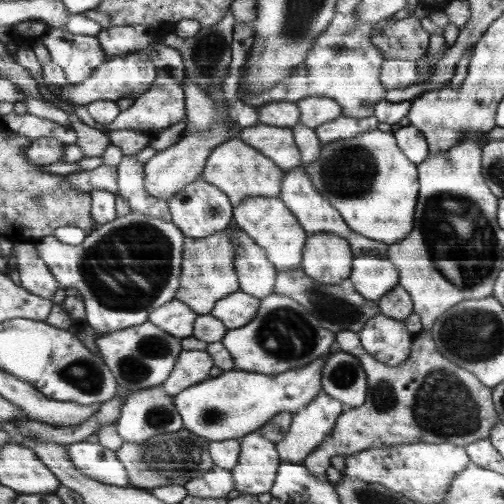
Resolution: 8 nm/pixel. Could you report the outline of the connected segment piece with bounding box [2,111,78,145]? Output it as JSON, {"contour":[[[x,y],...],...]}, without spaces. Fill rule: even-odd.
{"contour":[[[12,111],[2,118],[7,124],[6,128],[10,131],[27,136],[32,140],[42,137],[57,138],[64,145],[68,145],[75,144],[78,139],[77,132],[73,128],[30,113],[17,114]]]}

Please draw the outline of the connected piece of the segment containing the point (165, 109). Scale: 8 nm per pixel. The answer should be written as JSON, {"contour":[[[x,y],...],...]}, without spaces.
{"contour":[[[166,70],[157,71],[152,87],[136,98],[130,105],[130,108],[122,110],[118,118],[110,124],[100,124],[100,122],[96,122],[94,118],[90,116],[88,110],[86,110],[87,106],[72,104],[72,107],[74,108],[75,114],[83,123],[92,128],[96,128],[99,131],[137,130],[151,137],[180,122],[180,120],[183,120],[184,116],[187,114],[184,85],[181,81],[176,80],[169,72],[166,72]]]}

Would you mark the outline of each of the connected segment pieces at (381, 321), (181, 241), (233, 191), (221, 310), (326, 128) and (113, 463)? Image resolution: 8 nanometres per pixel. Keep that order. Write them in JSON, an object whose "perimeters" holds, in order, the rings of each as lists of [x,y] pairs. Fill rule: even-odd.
{"perimeters":[[[[383,314],[368,320],[359,336],[367,353],[384,364],[398,366],[412,354],[414,334],[403,321]]],[[[131,210],[129,214],[116,217],[112,222],[92,230],[78,246],[64,244],[64,241],[58,241],[56,236],[51,235],[37,241],[36,249],[59,280],[60,289],[70,292],[72,288],[81,294],[85,305],[84,322],[100,334],[145,324],[152,312],[175,299],[176,292],[182,286],[186,242],[186,234],[171,220],[165,221]]],[[[232,138],[211,152],[201,178],[223,189],[237,207],[250,198],[280,196],[285,176],[286,170],[280,168],[271,157],[264,156],[259,149],[252,148],[242,139]]],[[[236,291],[215,305],[210,315],[224,323],[224,327],[232,330],[250,323],[260,310],[260,299],[244,291]]],[[[372,115],[368,118],[356,118],[350,116],[339,116],[338,119],[331,120],[315,128],[320,144],[334,142],[335,140],[354,138],[364,132],[369,132],[378,128],[379,119]]],[[[88,440],[68,445],[71,460],[84,476],[119,487],[130,486],[125,465],[112,449]]]]}

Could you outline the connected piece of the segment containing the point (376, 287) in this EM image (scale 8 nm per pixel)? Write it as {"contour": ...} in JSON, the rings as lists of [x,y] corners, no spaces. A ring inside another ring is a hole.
{"contour":[[[358,256],[350,280],[356,290],[370,301],[378,302],[388,291],[399,286],[399,270],[391,259],[378,256]]]}

